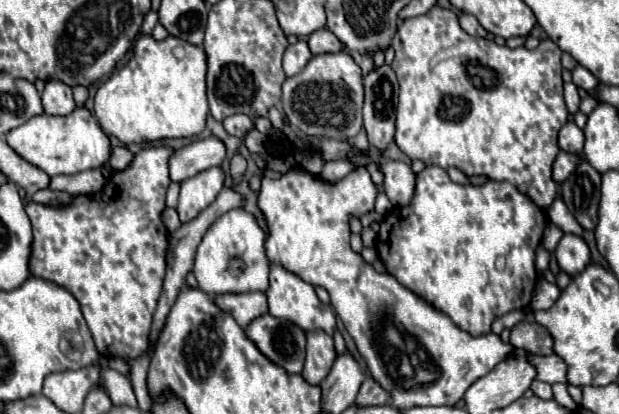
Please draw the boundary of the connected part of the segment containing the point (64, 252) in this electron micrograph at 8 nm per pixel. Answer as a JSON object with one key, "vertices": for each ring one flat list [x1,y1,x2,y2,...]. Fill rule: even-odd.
{"vertices":[[148,147,136,153,134,161,124,169,118,171,110,177,110,181,106,183,104,191,96,193,96,195,78,195,76,201,70,207,26,207,26,213,30,217,32,223,32,233,34,233,34,241,32,241,32,259,30,259,30,271,34,277,42,277,46,281,52,281,64,289,68,289,80,303,84,319,90,327,90,333,94,337,94,343,100,351,100,355,104,357,126,357,126,359,136,359,138,355,142,355,148,347,150,341,150,327,152,327,152,317,154,317,154,309,162,291,162,283,164,283,164,275,166,275,166,247,168,247,168,231,162,225,162,211,166,209,164,205,164,197,166,197,166,189,170,185,170,177,168,177,168,161,172,157,174,149,172,147]]}

